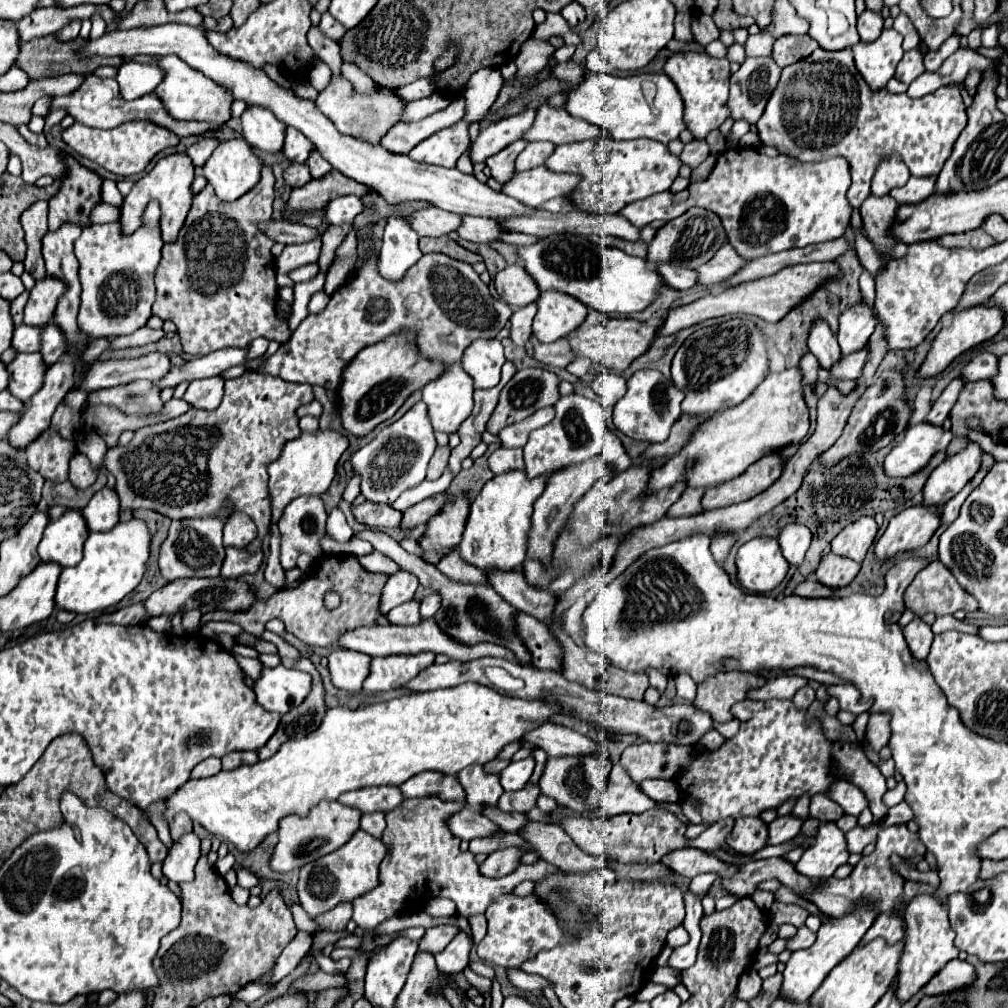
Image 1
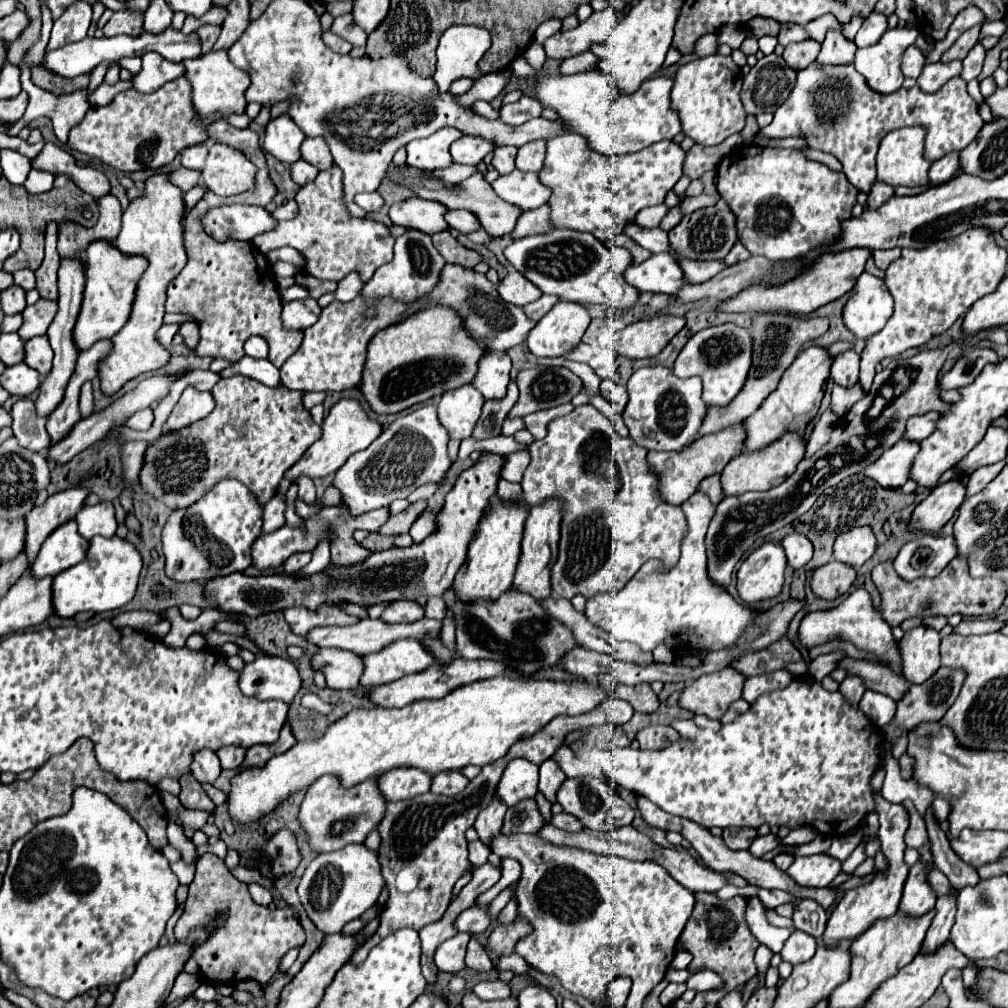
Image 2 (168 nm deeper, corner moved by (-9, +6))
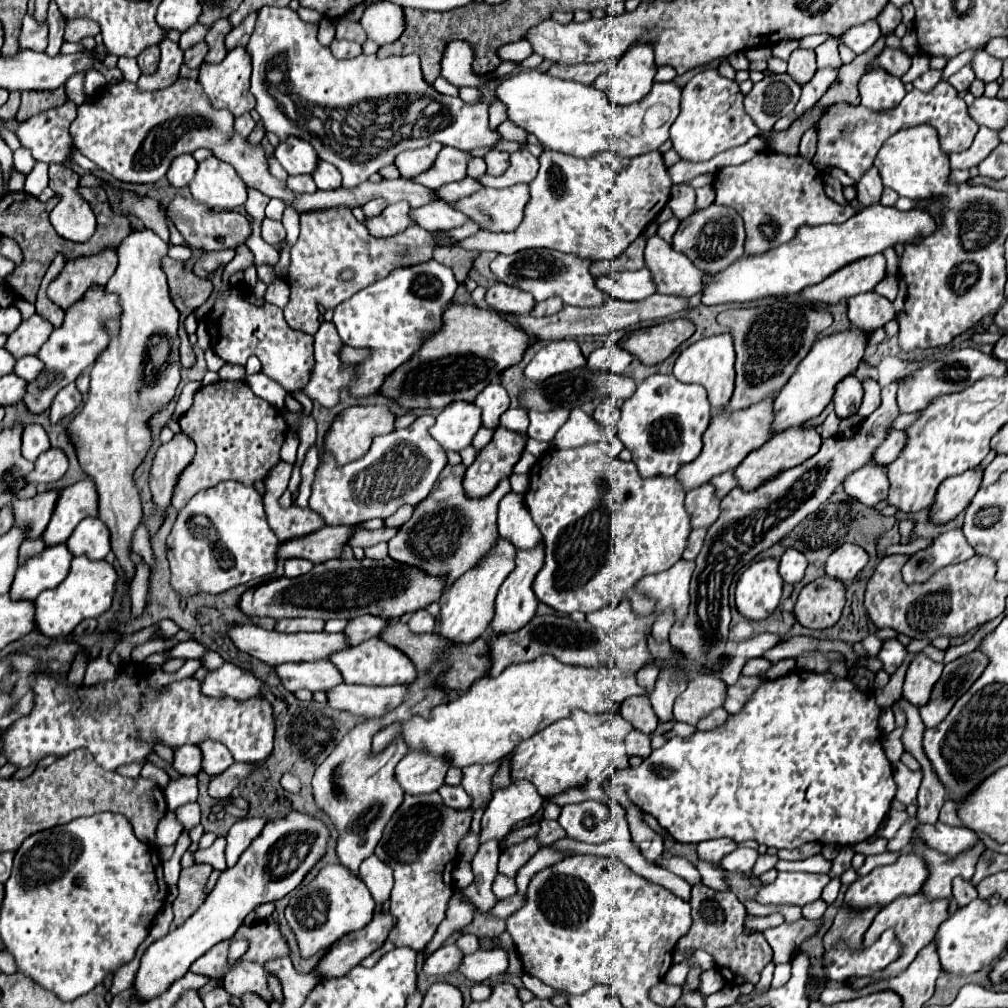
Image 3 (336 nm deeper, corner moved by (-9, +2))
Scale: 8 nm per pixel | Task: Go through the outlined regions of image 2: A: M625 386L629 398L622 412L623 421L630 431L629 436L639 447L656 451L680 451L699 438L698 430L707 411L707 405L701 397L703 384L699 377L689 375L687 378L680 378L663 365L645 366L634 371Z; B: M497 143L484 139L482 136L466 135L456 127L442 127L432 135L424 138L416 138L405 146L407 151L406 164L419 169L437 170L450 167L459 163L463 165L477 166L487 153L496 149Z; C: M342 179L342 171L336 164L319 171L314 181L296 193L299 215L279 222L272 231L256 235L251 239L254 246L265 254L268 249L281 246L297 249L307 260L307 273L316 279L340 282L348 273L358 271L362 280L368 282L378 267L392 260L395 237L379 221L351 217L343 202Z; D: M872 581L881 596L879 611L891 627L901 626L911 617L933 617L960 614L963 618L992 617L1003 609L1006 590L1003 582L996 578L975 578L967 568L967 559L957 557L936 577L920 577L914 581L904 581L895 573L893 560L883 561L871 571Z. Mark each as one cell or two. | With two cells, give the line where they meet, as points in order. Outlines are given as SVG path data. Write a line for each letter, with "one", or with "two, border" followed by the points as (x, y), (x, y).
A: one
B: two, border (465, 134), (449, 147), (449, 153), (454, 163)
C: one
D: one

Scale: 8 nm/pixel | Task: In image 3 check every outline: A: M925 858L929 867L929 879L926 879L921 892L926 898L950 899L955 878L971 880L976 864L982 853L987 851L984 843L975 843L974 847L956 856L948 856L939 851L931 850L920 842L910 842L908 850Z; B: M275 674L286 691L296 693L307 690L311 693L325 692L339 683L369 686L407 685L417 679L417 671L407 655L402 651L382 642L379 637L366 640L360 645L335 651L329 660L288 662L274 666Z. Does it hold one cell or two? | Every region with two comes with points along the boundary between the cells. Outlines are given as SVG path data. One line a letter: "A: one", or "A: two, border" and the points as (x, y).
A: one
B: two, border (329, 659), (337, 671), (343, 682)

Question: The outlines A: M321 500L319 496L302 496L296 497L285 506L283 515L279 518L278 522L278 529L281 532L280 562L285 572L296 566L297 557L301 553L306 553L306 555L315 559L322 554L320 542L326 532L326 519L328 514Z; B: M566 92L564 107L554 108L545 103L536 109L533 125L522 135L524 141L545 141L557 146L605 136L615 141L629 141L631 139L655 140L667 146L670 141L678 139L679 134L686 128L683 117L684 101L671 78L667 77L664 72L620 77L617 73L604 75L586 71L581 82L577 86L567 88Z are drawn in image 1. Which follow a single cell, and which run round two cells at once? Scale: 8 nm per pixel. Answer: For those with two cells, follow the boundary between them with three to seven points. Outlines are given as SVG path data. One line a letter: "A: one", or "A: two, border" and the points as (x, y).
A: one
B: two, border (564, 107), (570, 115), (595, 124), (603, 135)

